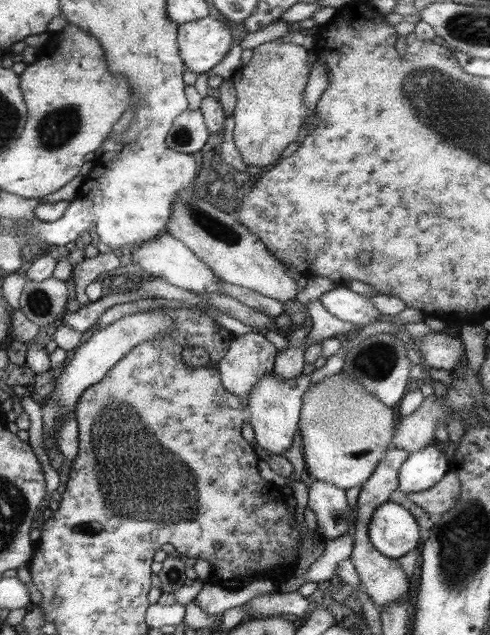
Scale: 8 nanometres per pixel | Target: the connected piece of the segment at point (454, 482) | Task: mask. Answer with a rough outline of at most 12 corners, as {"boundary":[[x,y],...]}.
{"boundary":[[448,471],[436,486],[406,494],[428,515],[441,516],[456,507],[461,482]]}

